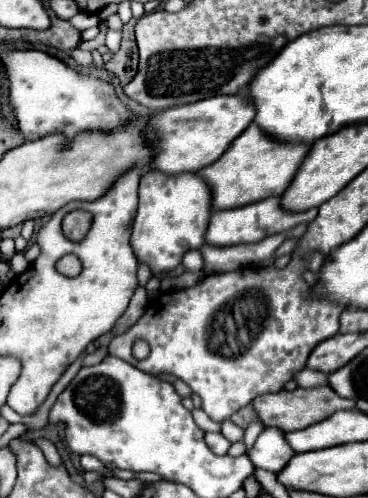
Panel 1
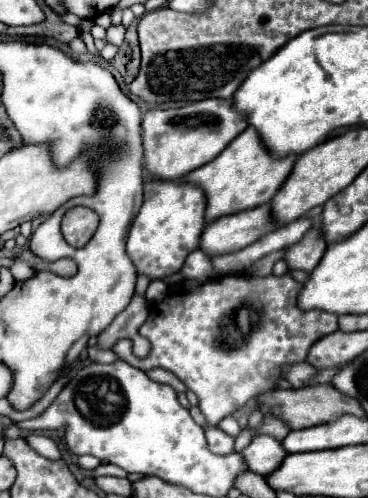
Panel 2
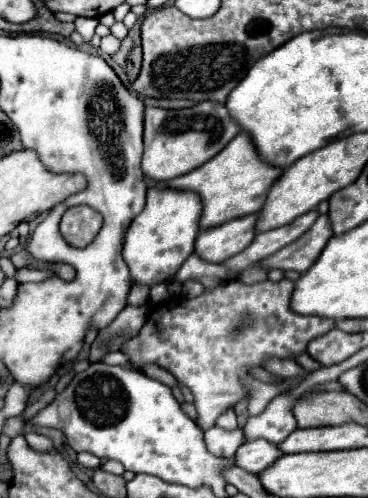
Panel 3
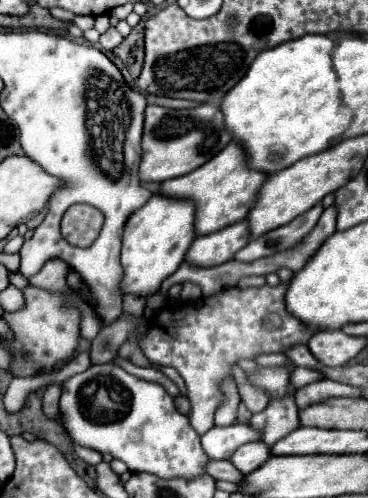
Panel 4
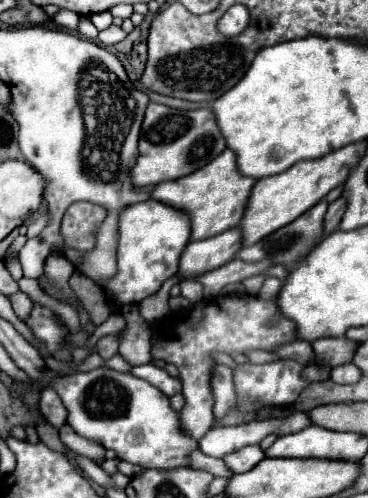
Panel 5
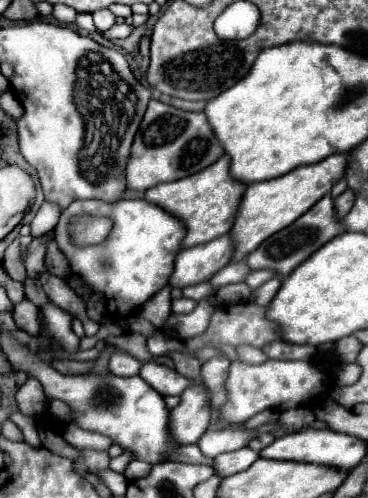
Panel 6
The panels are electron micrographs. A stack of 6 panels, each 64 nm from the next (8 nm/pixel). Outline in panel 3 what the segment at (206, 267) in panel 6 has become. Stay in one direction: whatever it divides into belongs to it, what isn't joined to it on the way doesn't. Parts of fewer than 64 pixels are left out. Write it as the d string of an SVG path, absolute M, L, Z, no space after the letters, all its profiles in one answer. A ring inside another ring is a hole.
M248 214L244 218L228 220L216 228L202 230L196 240L194 252L214 264L224 262L226 258L242 252L256 236L258 214Z

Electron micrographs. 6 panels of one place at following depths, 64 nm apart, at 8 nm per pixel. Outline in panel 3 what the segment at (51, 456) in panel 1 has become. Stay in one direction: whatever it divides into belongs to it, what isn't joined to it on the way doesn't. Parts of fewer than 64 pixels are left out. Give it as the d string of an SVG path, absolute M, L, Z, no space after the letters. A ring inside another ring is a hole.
M38 433L26 434L25 439L31 448L40 452L48 452L54 448L50 439Z

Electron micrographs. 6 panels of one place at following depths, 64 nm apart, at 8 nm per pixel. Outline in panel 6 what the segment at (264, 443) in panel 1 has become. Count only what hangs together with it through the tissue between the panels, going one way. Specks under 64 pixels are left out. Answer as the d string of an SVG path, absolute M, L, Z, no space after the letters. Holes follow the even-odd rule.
M240 448L236 452L226 452L226 454L220 454L216 456L216 474L226 478L226 476L232 476L232 474L238 474L246 468L250 468L252 462L256 462L260 458L260 452L252 450L252 448Z

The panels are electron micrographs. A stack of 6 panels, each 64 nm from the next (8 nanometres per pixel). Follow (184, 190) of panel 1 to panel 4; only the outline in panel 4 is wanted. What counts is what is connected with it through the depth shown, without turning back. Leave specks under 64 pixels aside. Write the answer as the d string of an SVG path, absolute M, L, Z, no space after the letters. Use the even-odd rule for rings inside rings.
M152 194L150 200L136 210L126 222L126 234L122 240L122 266L124 266L124 280L122 292L136 294L136 296L150 296L154 294L160 284L178 270L184 262L186 252L196 236L194 232L194 212L196 206L188 198L170 198Z

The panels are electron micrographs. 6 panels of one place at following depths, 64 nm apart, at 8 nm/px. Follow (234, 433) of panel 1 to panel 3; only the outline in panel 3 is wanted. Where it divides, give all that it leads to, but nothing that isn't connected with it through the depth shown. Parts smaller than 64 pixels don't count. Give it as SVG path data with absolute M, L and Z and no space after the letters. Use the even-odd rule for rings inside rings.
M226 410L220 418L218 418L218 422L216 422L216 426L220 426L220 428L224 428L224 430L234 430L234 428L238 428L238 424L236 424L236 414L234 414L234 410Z

